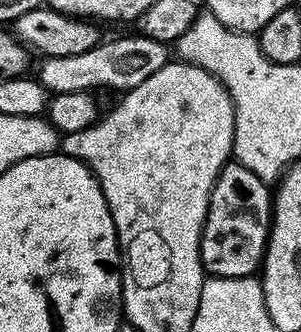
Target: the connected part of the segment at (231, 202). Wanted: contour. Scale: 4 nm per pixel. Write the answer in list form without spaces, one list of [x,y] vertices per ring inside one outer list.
[[[228,161],[219,178],[213,184],[209,196],[209,208],[201,232],[199,255],[203,261],[204,271],[213,278],[249,278],[260,273],[263,257],[267,251],[267,241],[271,231],[271,207],[273,190],[268,183],[262,182],[249,168],[240,162]]]

